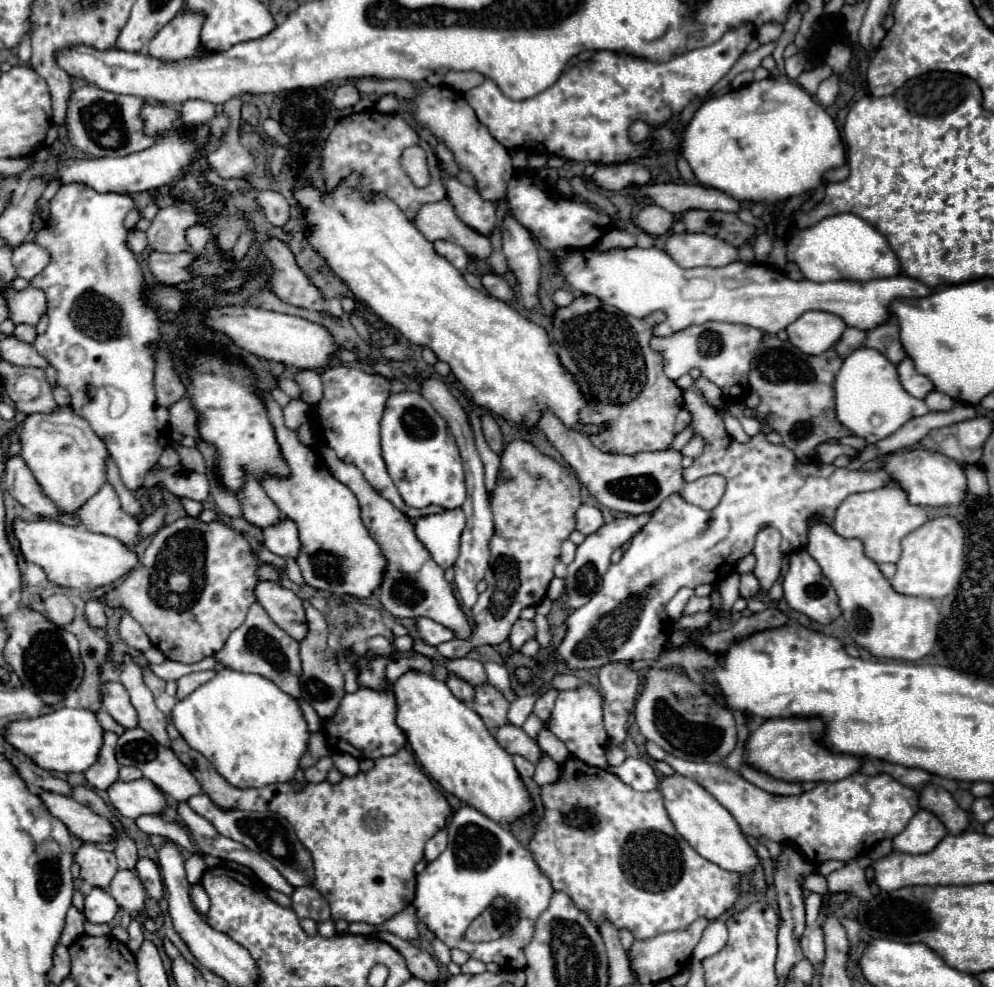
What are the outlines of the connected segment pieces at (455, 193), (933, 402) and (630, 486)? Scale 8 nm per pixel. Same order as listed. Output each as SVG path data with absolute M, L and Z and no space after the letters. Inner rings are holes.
M441 173L441 179L447 191L447 199L453 203L459 219L463 219L467 227L475 227L475 231L479 231L481 235L491 235L497 223L495 205L481 199L477 189L461 185L457 177L449 177Z
M931 391L931 395L927 395L925 403L927 403L927 407L929 407L931 411L947 411L947 409L953 407L955 401L953 401L949 395L943 395L943 393L939 393L939 391Z
M545 413L539 421L539 429L547 435L553 447L563 455L563 459L575 469L579 481L589 489L589 493L605 507L629 515L651 513L659 507L659 503L673 495L681 493L689 503L711 511L717 507L725 493L725 479L722 475L712 474L701 477L693 483L685 483L681 477L681 453L673 449L651 451L651 453L637 453L637 455L613 455L599 451L587 437L567 429L557 417Z

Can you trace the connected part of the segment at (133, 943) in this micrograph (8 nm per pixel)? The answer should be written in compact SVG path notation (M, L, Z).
M133 919L127 931L129 931L129 943L127 943L127 947L131 949L131 953L135 953L135 951L139 951L141 943L143 943L143 931L141 931L141 925Z

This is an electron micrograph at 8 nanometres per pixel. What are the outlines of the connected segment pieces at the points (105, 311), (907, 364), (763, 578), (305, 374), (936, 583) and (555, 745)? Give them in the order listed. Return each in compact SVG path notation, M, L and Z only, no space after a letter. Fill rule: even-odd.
M63 183L61 189L57 191L57 195L51 199L47 227L43 227L35 235L35 243L39 243L51 255L51 263L31 281L31 285L45 291L45 295L47 295L47 307L49 307L49 311L47 311L47 315L49 315L49 327L47 327L47 331L43 335L39 335L35 339L33 347L39 351L39 355L47 357L49 363L55 367L55 371L57 371L57 385L65 387L71 393L73 411L77 415L81 415L83 419L87 419L89 425L91 425L91 429L95 431L95 435L105 443L109 455L113 457L113 461L119 467L121 481L127 485L127 489L137 491L137 489L143 487L143 477L159 461L161 451L169 445L169 437L165 435L167 429L169 429L169 409L167 407L159 407L157 401L155 401L155 389L153 389L153 367L155 367L153 345L161 337L161 333L159 333L159 325L161 323L157 319L157 313L151 307L145 305L145 279L143 279L143 273L141 273L141 267L139 267L135 255L127 247L127 233L129 233L129 229L125 229L123 221L125 221L125 217L127 217L127 213L131 209L135 209L135 199L131 195L127 195L127 193L97 193L97 191L91 191L91 187L87 187L83 183ZM89 385L95 387L95 395L93 397L89 397L89 393L87 393Z
M911 357L903 359L903 361L897 365L897 371L899 371L901 385L903 385L905 391L909 391L913 397L923 399L923 397L933 389L931 379L927 379L925 375L919 375L919 373L915 371L915 365L913 365L913 359L911 359Z
M773 527L761 529L757 539L755 539L755 551L753 553L757 557L757 565L755 565L753 573L759 579L763 593L767 593L781 575L783 553L779 549L779 543L781 543L781 533L775 531Z
M297 371L293 381L299 385L301 389L301 401L309 403L309 405L317 405L321 395L323 395L323 383L321 383L321 377L317 371Z
M937 517L923 527L911 531L903 539L903 555L897 563L897 573L891 579L895 591L925 599L941 599L949 595L963 573L963 527L955 517Z
M543 729L543 731L537 735L537 741L539 741L539 745L547 751L547 755L549 755L553 761L557 761L559 765L569 759L569 751L567 751L565 743L559 741L557 737L549 735L547 729Z

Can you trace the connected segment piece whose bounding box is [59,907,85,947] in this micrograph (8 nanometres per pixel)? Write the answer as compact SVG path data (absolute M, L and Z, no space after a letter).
M71 907L69 909L69 913L67 913L67 921L65 921L65 929L63 929L63 933L61 933L61 937L59 937L59 943L61 945L65 945L65 947L69 947L81 933L83 933L83 915L75 909L75 907Z

